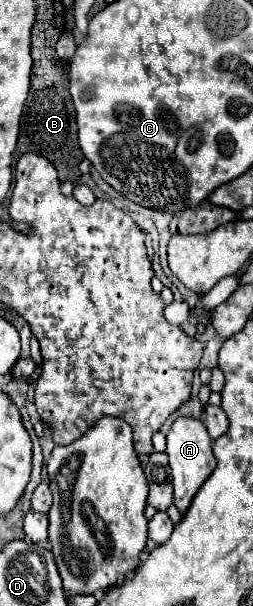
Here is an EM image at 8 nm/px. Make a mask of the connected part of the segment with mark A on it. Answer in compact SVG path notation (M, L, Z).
M179 417L167 435L167 453L173 473L173 487L175 487L175 507L179 509L181 515L187 513L191 499L215 469L215 455L211 445L213 443L205 425L193 417Z

